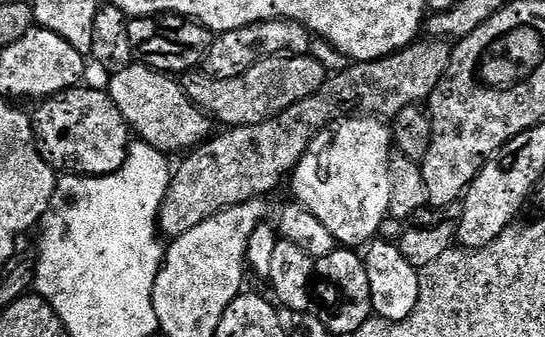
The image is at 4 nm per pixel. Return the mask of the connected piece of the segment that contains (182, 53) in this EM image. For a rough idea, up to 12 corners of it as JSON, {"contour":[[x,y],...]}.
{"contour":[[178,16],[127,23],[133,57],[156,72],[187,74],[214,33]]}

